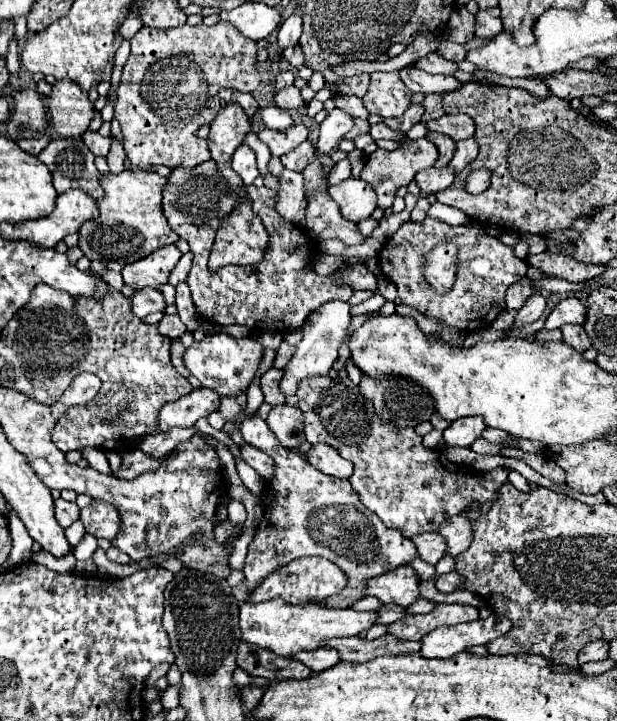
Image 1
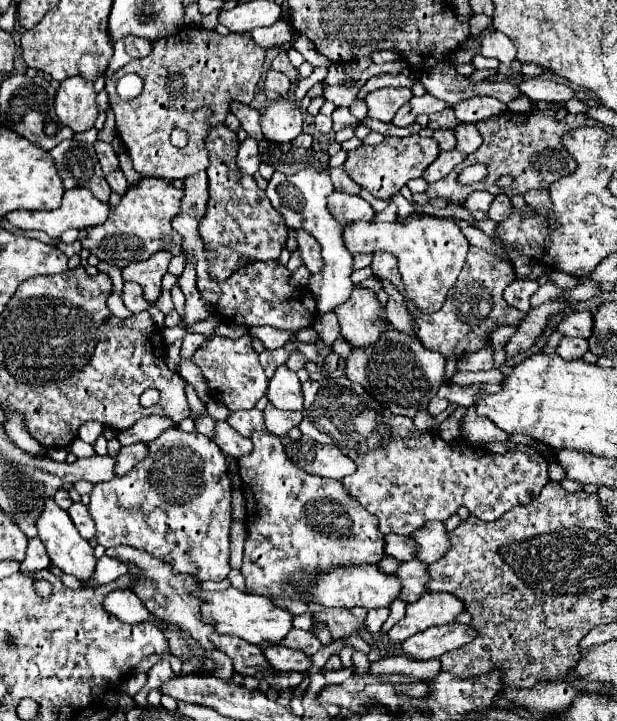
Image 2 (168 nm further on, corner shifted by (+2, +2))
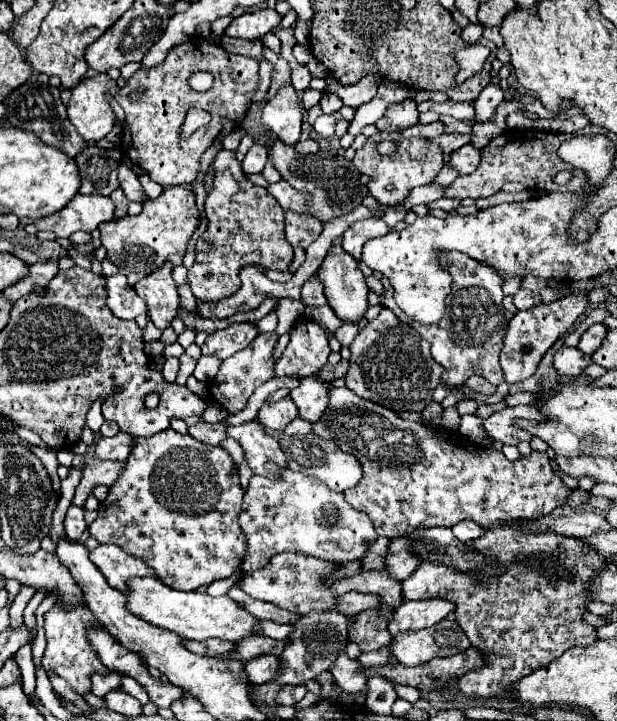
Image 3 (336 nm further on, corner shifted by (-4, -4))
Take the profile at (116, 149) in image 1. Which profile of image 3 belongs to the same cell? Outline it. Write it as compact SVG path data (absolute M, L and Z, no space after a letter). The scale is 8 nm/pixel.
M114 190L114 194L110 194L110 198L114 200L116 204L116 210L114 210L114 218L124 218L128 214L128 200L126 196L122 194L122 190Z

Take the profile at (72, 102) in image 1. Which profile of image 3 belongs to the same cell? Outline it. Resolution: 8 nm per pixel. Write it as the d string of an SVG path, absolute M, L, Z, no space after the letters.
M94 76L82 80L74 90L68 104L68 118L86 142L102 140L114 128L114 110L106 94L116 96L116 80L108 76Z

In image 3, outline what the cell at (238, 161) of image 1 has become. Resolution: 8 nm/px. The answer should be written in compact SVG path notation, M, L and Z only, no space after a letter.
M256 142L256 144L248 150L248 154L246 154L246 158L244 158L244 162L242 162L242 170L244 170L246 174L262 172L266 160L268 160L268 150L266 150L266 146L262 146L262 144Z

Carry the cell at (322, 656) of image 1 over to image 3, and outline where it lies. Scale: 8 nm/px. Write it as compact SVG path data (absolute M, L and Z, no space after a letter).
M262 656L262 658L254 658L250 662L244 664L248 680L252 684L264 684L270 678L274 678L274 674L278 674L278 658L276 656Z

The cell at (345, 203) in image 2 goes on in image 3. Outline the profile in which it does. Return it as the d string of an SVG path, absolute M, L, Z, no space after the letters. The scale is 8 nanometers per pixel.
M368 218L368 220L362 220L362 222L354 222L344 234L342 234L342 246L344 250L354 256L356 260L360 260L360 254L362 254L362 246L370 240L370 238L376 238L376 236L384 236L388 234L390 228L384 220L378 220L378 218Z

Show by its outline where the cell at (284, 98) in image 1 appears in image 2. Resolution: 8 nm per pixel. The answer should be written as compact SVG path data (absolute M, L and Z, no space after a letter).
M276 70L268 72L264 84L266 84L264 92L266 92L266 98L270 102L274 102L278 98L284 98L290 92L290 80L288 80L288 76L284 76L282 72L276 72Z

